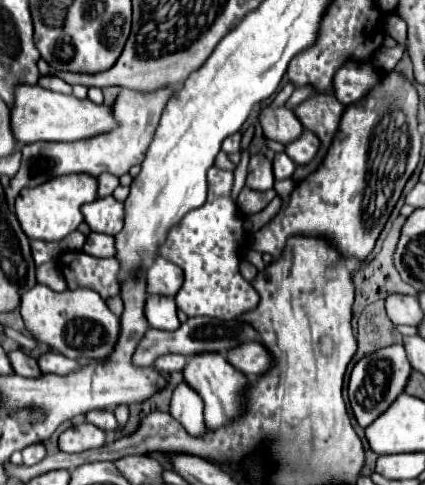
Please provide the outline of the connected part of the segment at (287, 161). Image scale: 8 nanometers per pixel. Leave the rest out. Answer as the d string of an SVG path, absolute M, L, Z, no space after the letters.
M276 153L276 155L274 155L272 169L274 169L274 177L276 177L278 181L282 181L282 179L292 177L296 165L294 165L294 161L292 161L286 153Z

